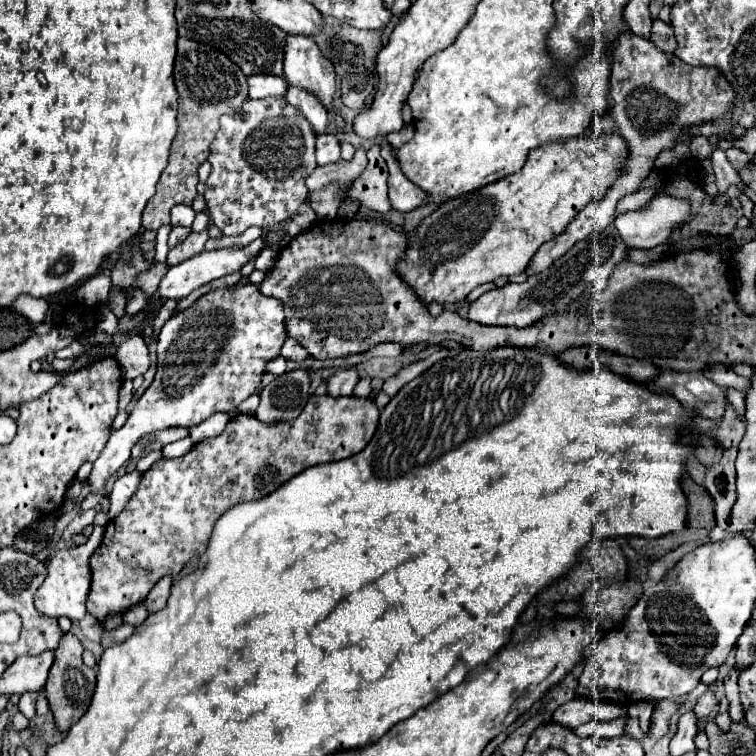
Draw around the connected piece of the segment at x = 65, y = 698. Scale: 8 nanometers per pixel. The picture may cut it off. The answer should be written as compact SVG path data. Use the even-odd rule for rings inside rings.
M64 635L64 641L60 641L60 645L56 649L56 659L54 659L54 665L50 669L50 675L48 675L48 681L44 687L44 693L50 703L50 711L54 715L56 729L60 733L68 733L68 729L76 721L80 721L80 717L88 711L88 705L90 705L94 689L96 689L96 671L88 669L82 663L82 651L84 649L74 635Z

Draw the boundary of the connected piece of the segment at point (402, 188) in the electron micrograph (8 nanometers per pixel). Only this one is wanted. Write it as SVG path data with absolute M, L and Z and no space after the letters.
M384 139L382 141L382 157L388 163L390 169L390 177L388 177L388 197L390 203L396 211L412 211L416 207L422 207L428 201L428 193L424 189L420 189L418 185L414 185L398 167L394 155L392 155L392 147L390 143Z

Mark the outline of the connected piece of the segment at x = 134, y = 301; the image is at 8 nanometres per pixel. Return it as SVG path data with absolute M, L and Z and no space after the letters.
M134 293L130 299L128 299L128 305L126 305L126 313L138 313L146 307L146 301L148 301L148 295L144 293Z

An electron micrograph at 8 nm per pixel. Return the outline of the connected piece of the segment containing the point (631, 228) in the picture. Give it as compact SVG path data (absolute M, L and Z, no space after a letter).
M656 193L648 201L646 207L620 213L614 221L614 227L618 229L620 237L624 239L624 243L628 247L632 247L632 249L652 249L652 247L664 243L670 237L670 231L674 231L676 227L686 225L692 219L690 209L692 209L692 205L686 199L672 197L672 195L666 195L666 193Z

